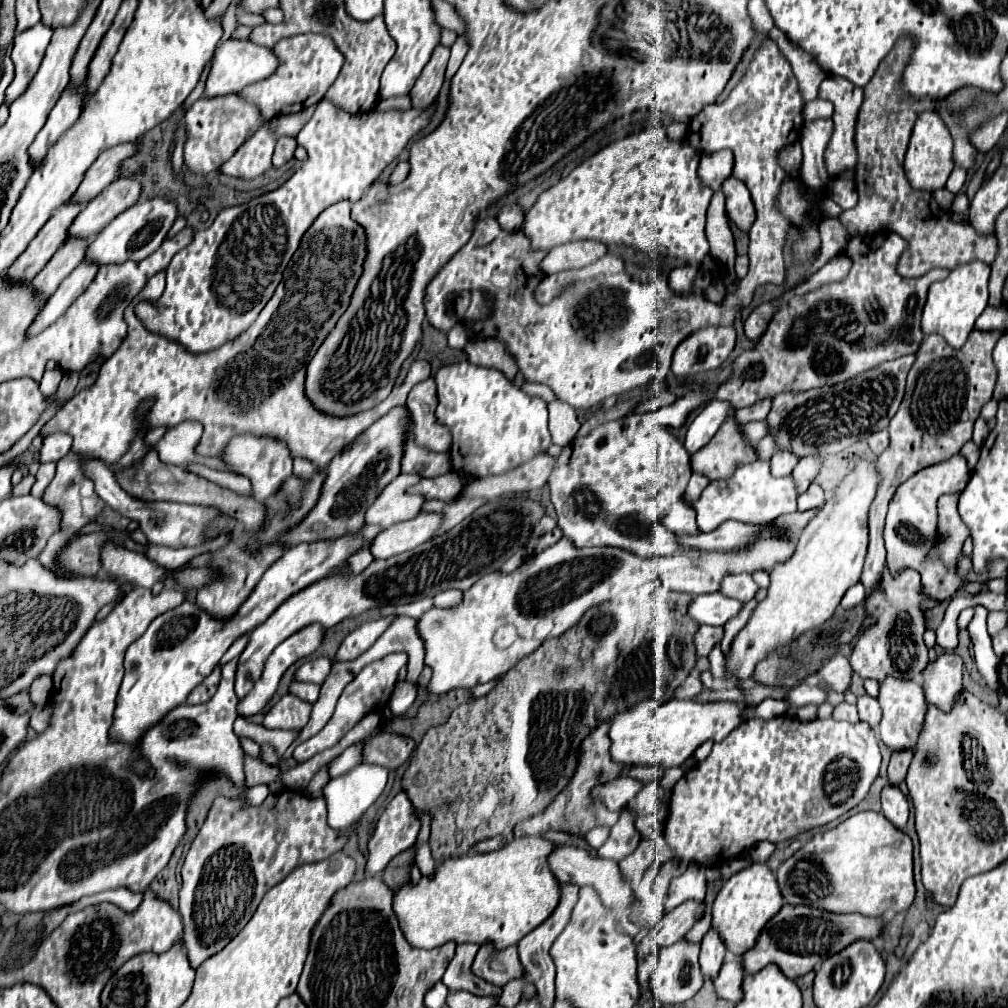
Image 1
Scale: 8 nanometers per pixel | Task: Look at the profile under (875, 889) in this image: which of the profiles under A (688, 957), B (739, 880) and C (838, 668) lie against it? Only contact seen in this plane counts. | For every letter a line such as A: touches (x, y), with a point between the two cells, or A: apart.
A: apart
B: touches (779, 887)
C: apart

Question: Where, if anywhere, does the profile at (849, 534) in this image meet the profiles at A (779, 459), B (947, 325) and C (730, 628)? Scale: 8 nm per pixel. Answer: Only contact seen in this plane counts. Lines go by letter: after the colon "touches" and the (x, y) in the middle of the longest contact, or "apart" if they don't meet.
A: apart
B: apart
C: touches (741, 629)

